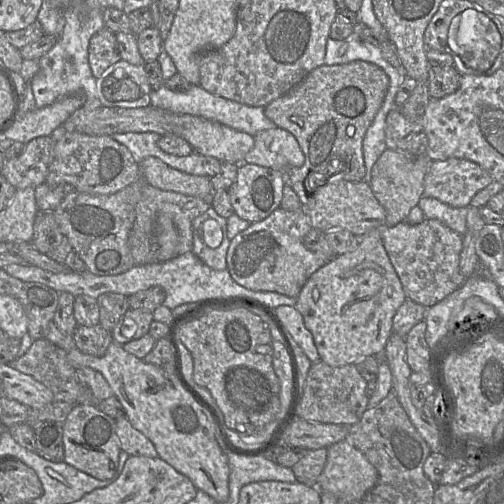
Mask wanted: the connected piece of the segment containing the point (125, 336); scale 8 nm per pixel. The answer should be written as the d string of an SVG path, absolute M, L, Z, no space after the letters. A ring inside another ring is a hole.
M129 308L112 329L112 338L121 345L139 339L149 332L152 321L151 312Z

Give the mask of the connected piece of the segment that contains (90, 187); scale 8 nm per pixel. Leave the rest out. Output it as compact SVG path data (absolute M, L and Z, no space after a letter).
M61 125L50 136L54 152L45 179L49 186L70 184L81 193L108 195L120 191L140 177L139 165L128 148L109 135L90 136L70 132Z

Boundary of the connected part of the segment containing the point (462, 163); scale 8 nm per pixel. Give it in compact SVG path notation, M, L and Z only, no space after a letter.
M470 160L433 161L425 175L423 196L436 198L454 208L468 207L473 196L493 181L485 169Z

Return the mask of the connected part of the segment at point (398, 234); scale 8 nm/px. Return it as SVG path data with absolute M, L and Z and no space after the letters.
M424 219L419 224L409 224L406 221L384 229L381 233L384 248L401 281L406 298L409 298L426 308L429 308L464 284L467 278L461 273L460 253L463 248L463 236L436 219Z

